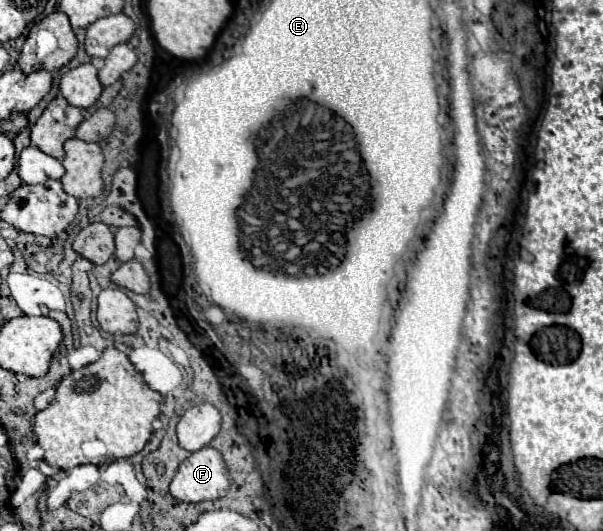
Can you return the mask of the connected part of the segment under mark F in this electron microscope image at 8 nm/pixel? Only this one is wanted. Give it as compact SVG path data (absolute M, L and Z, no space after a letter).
M204 447L180 463L170 483L170 495L182 503L200 503L226 495L228 487L228 471L220 453Z

